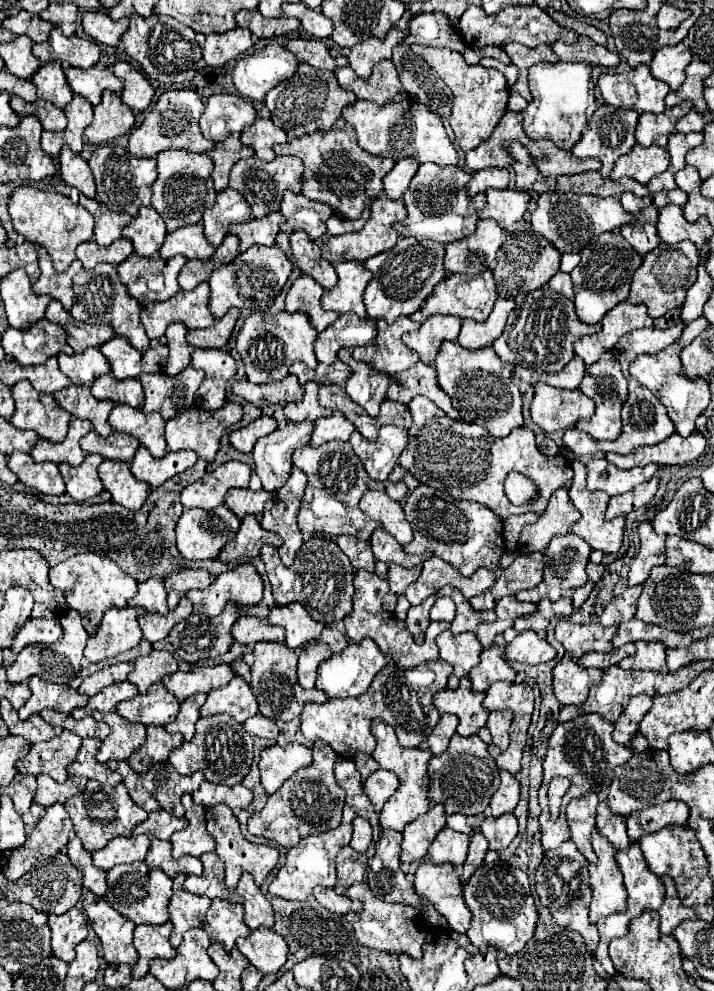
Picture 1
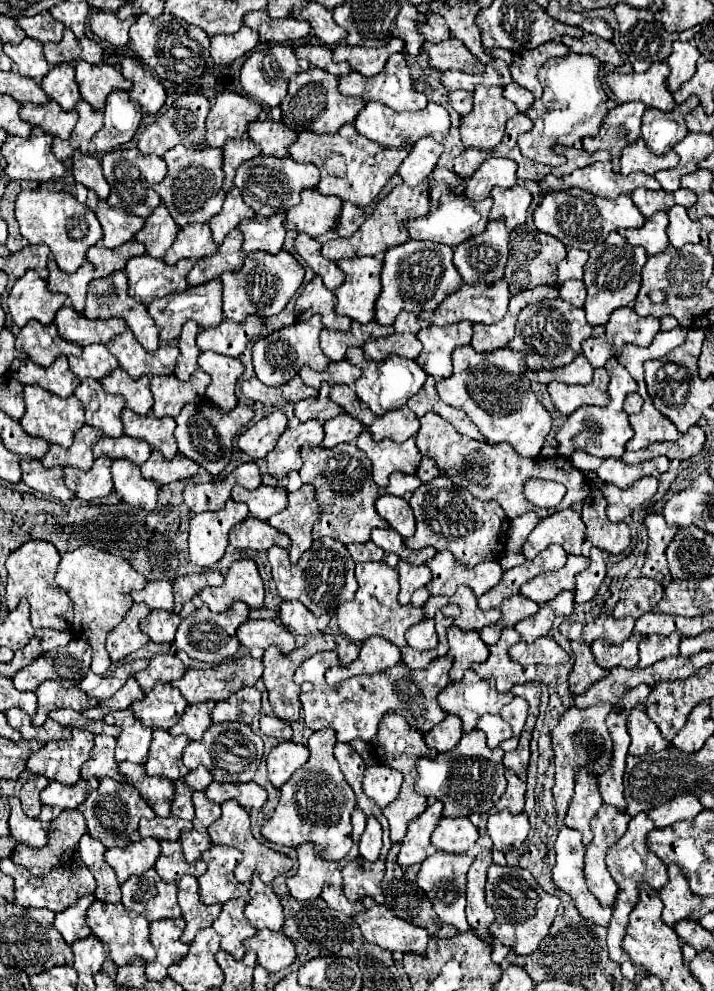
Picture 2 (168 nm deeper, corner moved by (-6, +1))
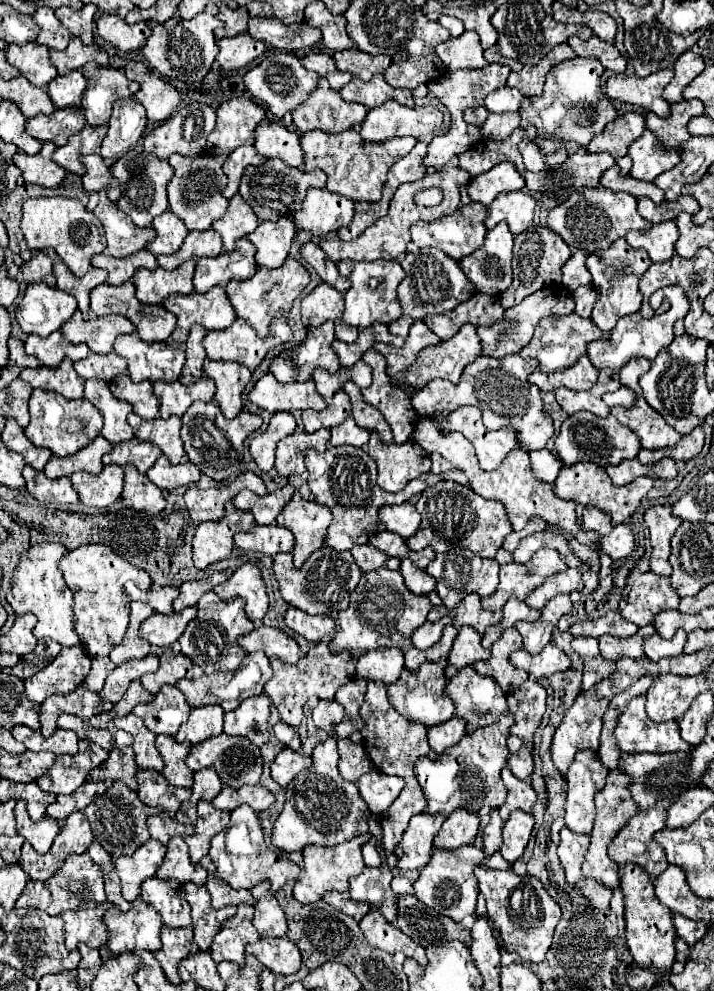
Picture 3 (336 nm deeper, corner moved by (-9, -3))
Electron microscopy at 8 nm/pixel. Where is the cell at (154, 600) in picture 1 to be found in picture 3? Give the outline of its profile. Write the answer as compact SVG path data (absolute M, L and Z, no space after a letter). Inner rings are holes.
M127 582L125 589L131 600L144 602L154 609L154 613L162 613L162 615L172 613L172 601L178 597L176 587L154 587L144 591L134 583Z

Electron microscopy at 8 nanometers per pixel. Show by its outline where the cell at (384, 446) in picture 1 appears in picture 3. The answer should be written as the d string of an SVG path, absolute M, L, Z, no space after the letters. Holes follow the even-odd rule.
M370 431L368 455L378 465L378 487L390 493L402 491L408 481L430 471L430 455L416 441L384 445L378 433Z

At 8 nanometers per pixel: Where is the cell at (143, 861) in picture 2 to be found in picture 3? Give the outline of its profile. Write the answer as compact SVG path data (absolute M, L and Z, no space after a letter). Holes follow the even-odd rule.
M154 839L138 847L130 857L118 857L114 861L116 873L120 877L122 895L126 901L134 901L140 895L140 883L148 877L154 877L158 865L164 861L166 847Z

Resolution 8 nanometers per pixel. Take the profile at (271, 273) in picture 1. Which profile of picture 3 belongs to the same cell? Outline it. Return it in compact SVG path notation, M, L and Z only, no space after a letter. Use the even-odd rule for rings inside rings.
M288 257L284 261L282 267L278 269L266 269L266 267L258 267L254 277L248 281L228 281L226 285L226 293L230 297L230 303L234 307L236 317L244 319L250 323L250 327L258 333L258 335L266 335L268 333L268 325L270 325L270 317L274 315L274 311L284 309L286 315L292 307L292 301L302 293L302 289L310 283L310 273L292 257Z

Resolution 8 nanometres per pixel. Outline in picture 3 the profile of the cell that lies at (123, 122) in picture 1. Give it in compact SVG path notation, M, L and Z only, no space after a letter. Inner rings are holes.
M122 99L114 103L108 123L108 135L100 145L100 155L114 161L134 149L146 129L146 109L134 99Z

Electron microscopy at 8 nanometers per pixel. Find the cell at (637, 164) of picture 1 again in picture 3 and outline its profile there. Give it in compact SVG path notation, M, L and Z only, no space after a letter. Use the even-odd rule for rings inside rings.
M648 129L628 147L628 155L634 163L630 177L642 181L654 181L660 173L670 171L680 163L680 155L674 149L664 151L662 147L658 147L656 137Z

